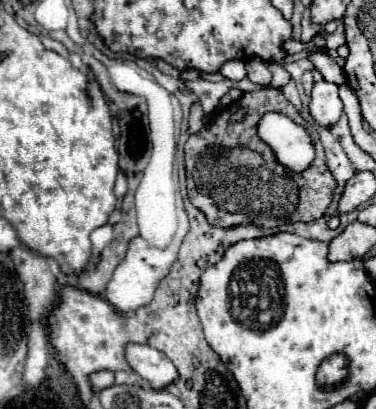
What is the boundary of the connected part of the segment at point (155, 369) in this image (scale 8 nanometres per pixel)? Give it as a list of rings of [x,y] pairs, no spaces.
[[[129,344],[127,362],[143,380],[151,384],[153,390],[165,390],[179,376],[177,368],[171,360],[167,360],[167,356],[163,356],[163,352],[145,344]]]

